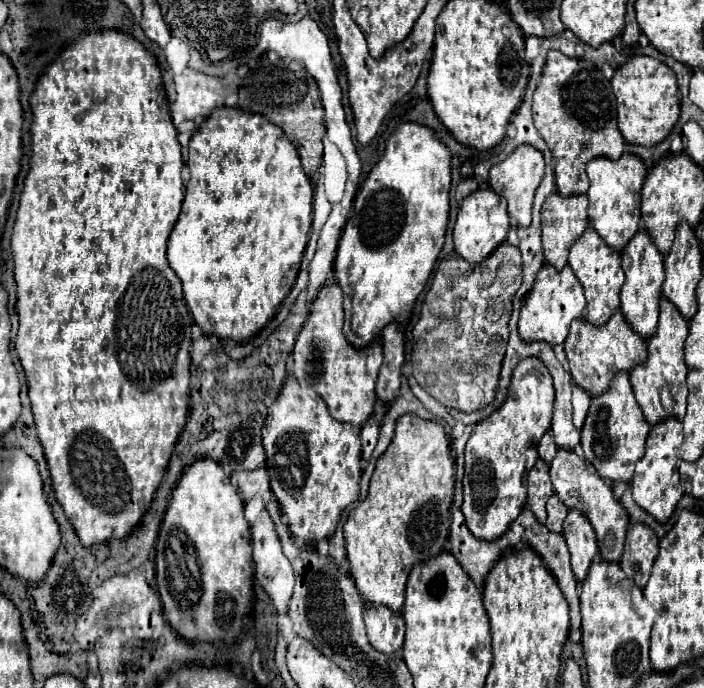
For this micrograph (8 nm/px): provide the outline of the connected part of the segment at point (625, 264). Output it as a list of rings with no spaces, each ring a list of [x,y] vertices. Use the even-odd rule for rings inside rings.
[[[640,230],[622,250],[622,270],[626,274],[626,282],[620,292],[620,310],[628,324],[644,338],[650,338],[656,332],[658,322],[658,300],[664,282],[664,256],[658,252],[652,238]]]

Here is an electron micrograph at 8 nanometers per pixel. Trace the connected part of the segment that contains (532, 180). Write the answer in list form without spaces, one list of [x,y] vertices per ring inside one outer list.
[[[530,144],[518,146],[506,160],[500,164],[494,164],[490,168],[490,188],[504,196],[508,200],[508,214],[518,226],[528,226],[532,220],[532,202],[534,202],[534,192],[544,176],[544,156],[538,148],[532,148]]]

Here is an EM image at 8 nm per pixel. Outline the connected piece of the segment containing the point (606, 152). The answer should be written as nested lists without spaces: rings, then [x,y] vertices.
[[[550,50],[540,84],[534,92],[534,124],[540,128],[554,156],[556,188],[562,196],[586,194],[586,162],[594,156],[620,158],[624,152],[624,136],[616,124],[616,96],[610,80],[584,58],[564,56],[560,50]]]

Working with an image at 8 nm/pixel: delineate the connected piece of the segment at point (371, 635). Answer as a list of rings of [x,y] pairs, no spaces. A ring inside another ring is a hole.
[[[370,604],[364,608],[364,622],[368,630],[368,640],[376,650],[384,654],[392,654],[402,648],[404,620],[400,614],[394,614],[386,606]]]

